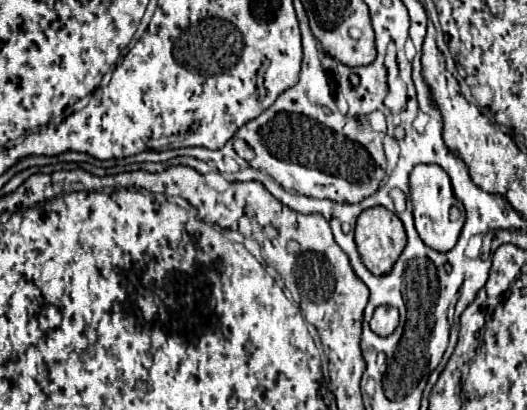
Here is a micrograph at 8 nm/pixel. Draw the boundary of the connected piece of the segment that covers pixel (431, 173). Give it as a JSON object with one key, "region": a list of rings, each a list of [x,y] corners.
{"region":[[[416,165],[410,173],[410,201],[414,205],[416,231],[422,241],[436,251],[450,251],[460,235],[466,219],[464,205],[456,199],[448,173],[440,165]]]}

